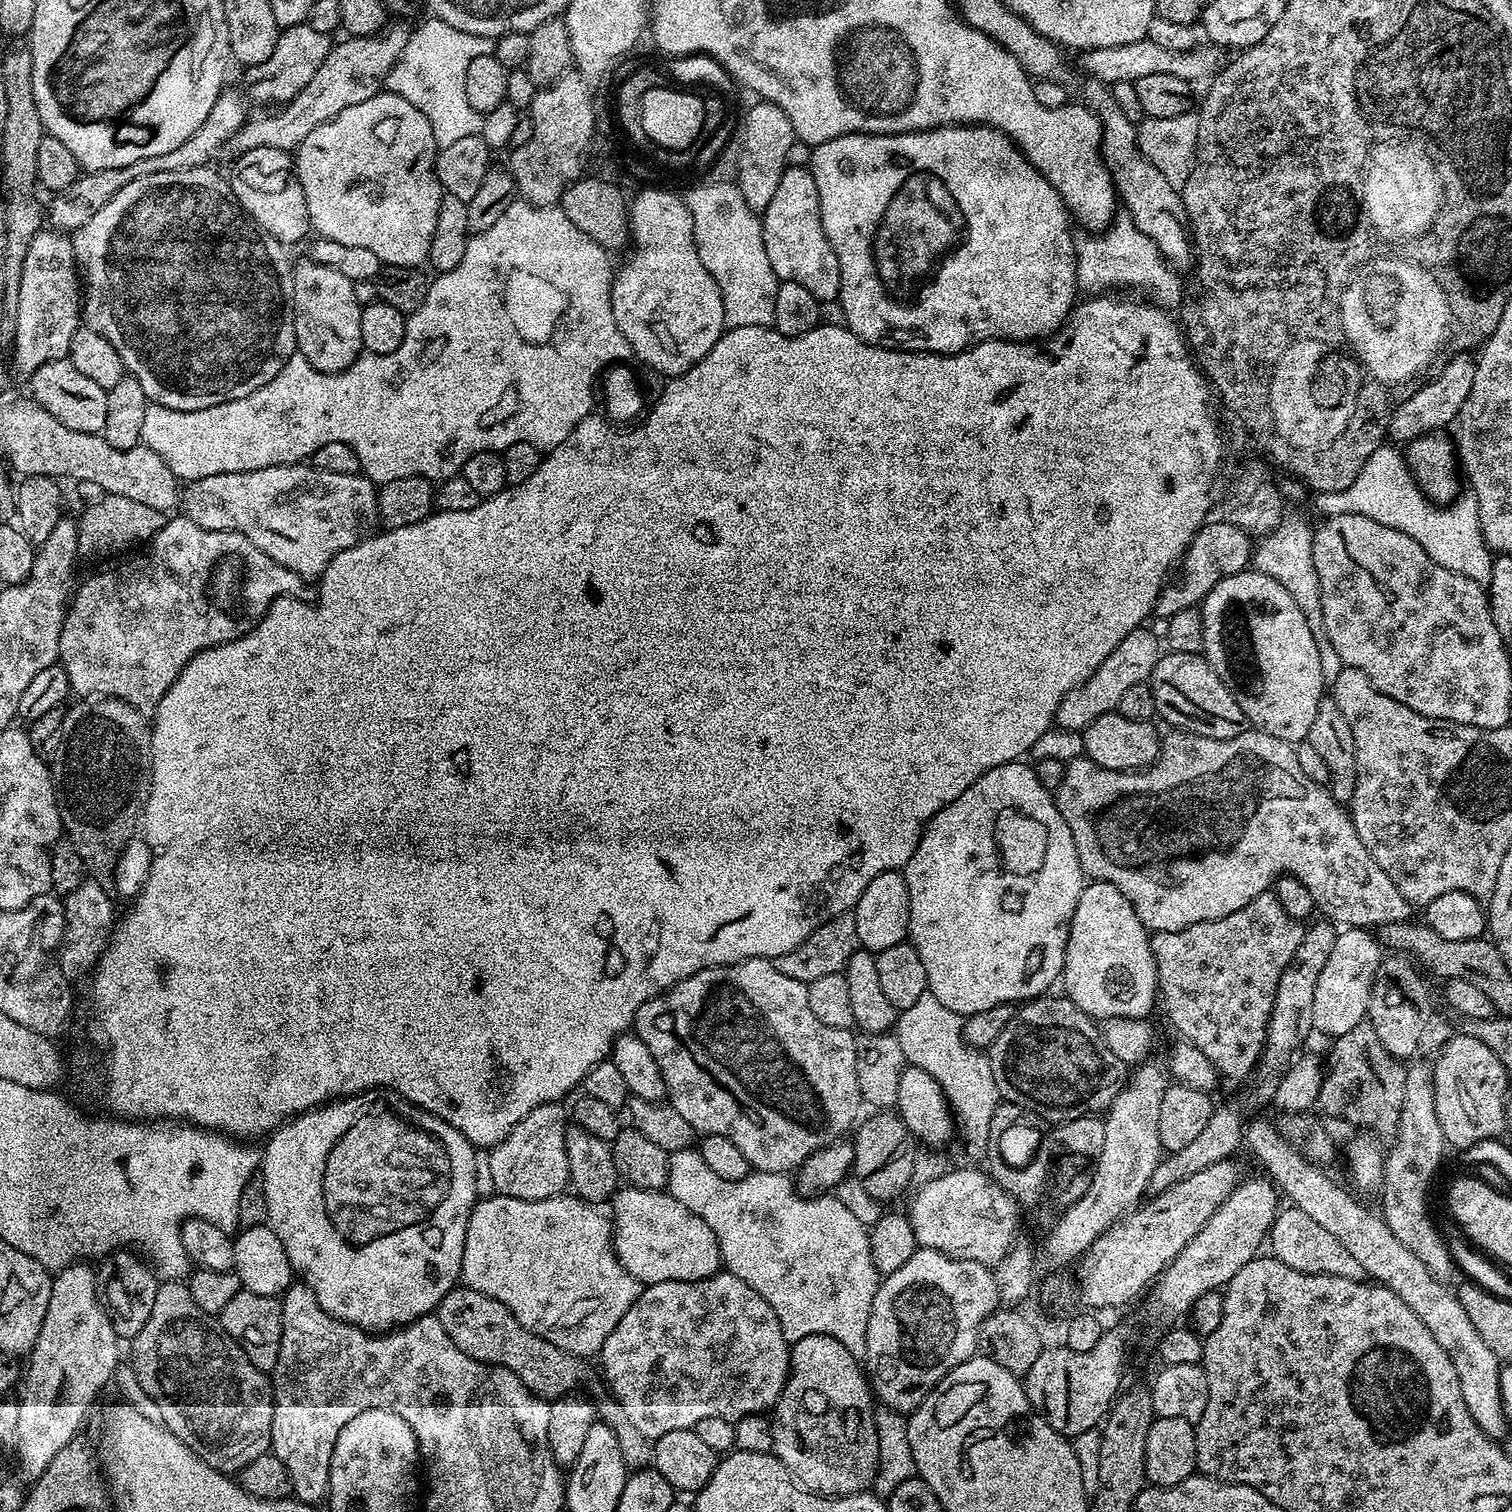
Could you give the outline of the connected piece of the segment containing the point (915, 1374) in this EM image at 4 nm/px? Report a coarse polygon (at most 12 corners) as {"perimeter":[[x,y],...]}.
{"perimeter":[[917,1247],[881,1279],[862,1364],[912,1413],[972,1359],[989,1265]]}

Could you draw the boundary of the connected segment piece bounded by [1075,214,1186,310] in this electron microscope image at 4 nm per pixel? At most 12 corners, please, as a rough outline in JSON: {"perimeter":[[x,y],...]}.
{"perimeter":[[1131,216],[1076,241],[1084,294],[1141,288],[1165,309],[1184,284]]}

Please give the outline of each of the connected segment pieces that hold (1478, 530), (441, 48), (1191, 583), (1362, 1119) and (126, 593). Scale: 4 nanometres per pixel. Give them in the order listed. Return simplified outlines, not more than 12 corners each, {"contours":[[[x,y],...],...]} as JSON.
{"contours":[[[1382,446],[1338,493],[1339,511],[1414,538],[1438,566],[1491,584],[1478,502],[1420,491]],[[428,18],[387,91],[426,114],[437,149],[479,133],[466,69],[496,40]],[[1205,523],[1158,594],[1157,617],[1203,605],[1249,567],[1253,537]],[[1371,1022],[1335,1037],[1319,1107],[1395,1137],[1406,1068]],[[169,519],[75,589],[68,687],[151,713],[309,581]]]}

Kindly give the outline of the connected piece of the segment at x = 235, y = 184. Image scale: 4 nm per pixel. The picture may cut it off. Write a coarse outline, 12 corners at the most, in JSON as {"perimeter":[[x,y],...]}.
{"perimeter":[[273,148],[235,157],[240,205],[279,244],[309,235],[294,160]]}

